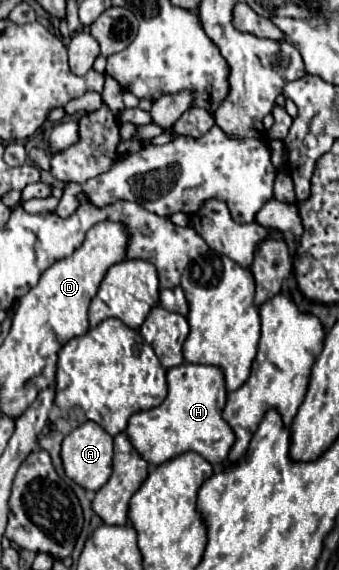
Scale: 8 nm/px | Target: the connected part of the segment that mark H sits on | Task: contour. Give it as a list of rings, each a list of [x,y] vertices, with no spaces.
[[[184,362],[168,370],[168,396],[166,400],[146,412],[136,412],[128,420],[126,434],[134,448],[148,464],[162,464],[184,452],[202,454],[212,466],[222,464],[236,440],[234,430],[222,418],[226,404],[226,382],[218,366]]]

